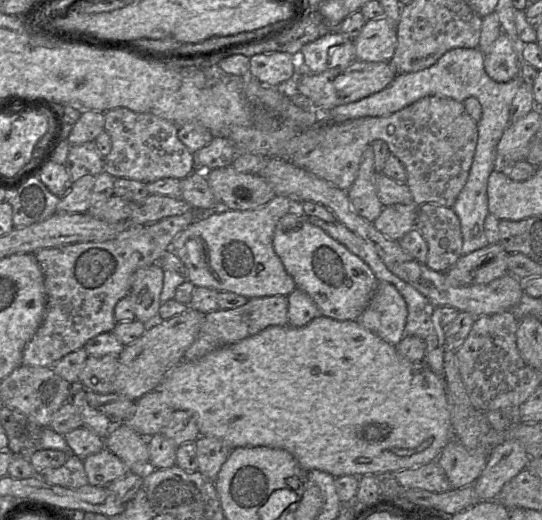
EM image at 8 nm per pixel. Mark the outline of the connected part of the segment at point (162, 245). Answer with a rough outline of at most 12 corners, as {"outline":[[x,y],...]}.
{"outline":[[220,208],[37,251],[47,307],[22,365],[112,332],[134,273]]}

